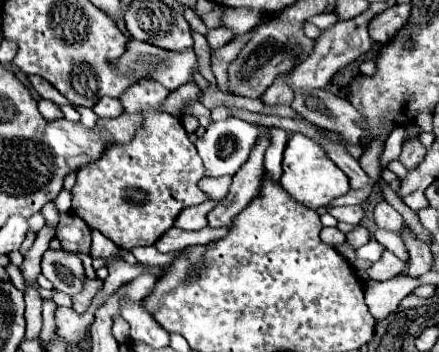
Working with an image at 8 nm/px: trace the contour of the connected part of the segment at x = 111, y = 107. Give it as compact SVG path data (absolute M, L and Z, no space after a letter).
M103 97L99 99L99 103L93 107L93 111L97 113L97 117L101 119L115 119L123 113L123 107L119 103L119 99L113 99L113 97Z

